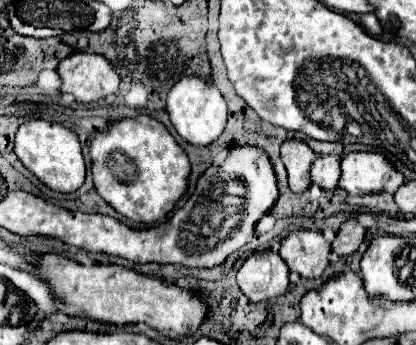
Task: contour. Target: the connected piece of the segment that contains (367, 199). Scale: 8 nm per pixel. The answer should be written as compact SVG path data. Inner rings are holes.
M365 194L365 196L347 196L345 198L347 204L351 206L359 206L359 208L367 208L367 210L377 210L377 212L385 212L395 216L399 212L395 200L391 194Z

